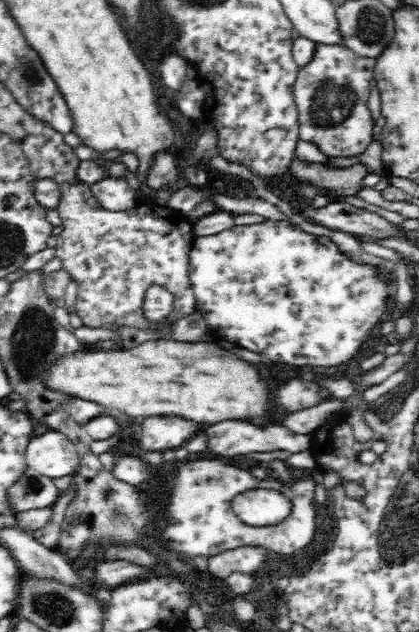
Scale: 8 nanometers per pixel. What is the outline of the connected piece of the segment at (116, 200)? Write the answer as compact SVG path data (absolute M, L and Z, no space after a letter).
M105 178L90 186L96 201L110 211L126 211L139 202L134 190L124 178Z

